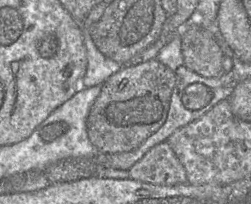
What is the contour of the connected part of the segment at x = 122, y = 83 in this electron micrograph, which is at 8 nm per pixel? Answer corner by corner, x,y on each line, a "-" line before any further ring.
157,59
135,65
122,65
120,70
101,85
100,94
92,104
86,120
88,138
98,153
111,154
132,151
155,133
166,121
175,84
175,72

